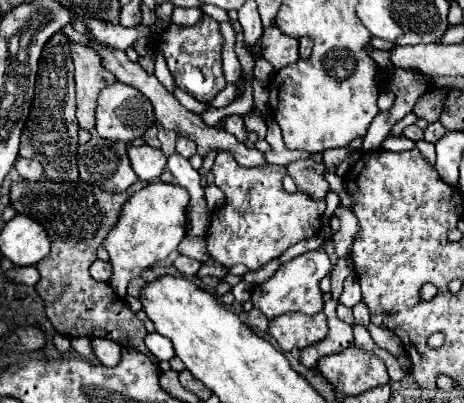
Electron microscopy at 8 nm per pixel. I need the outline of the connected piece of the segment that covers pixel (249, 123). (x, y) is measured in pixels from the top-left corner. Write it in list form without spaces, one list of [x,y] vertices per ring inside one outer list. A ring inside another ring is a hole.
[[[252,109],[243,116],[245,127],[248,131],[254,131],[258,134],[259,139],[265,139],[267,125],[260,113]]]

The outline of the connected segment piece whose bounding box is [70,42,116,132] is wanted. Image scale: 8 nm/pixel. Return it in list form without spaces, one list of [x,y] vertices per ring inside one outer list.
[[[70,44],[74,60],[74,78],[76,78],[76,104],[78,104],[78,126],[80,130],[94,130],[94,108],[96,98],[102,88],[116,82],[116,76],[102,68],[100,56],[90,46]]]

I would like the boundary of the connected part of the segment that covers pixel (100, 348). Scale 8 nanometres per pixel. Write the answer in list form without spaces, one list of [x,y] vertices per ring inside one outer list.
[[[94,338],[92,346],[94,346],[94,354],[98,356],[98,360],[104,366],[116,366],[116,364],[120,364],[120,360],[122,360],[122,348],[120,348],[120,344],[114,344],[112,340]]]

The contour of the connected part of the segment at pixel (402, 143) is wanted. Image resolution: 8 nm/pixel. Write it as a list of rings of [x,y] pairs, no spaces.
[[[388,136],[382,142],[382,148],[390,150],[390,152],[404,152],[404,150],[412,150],[414,142],[408,140],[408,138],[404,138],[404,136]]]

